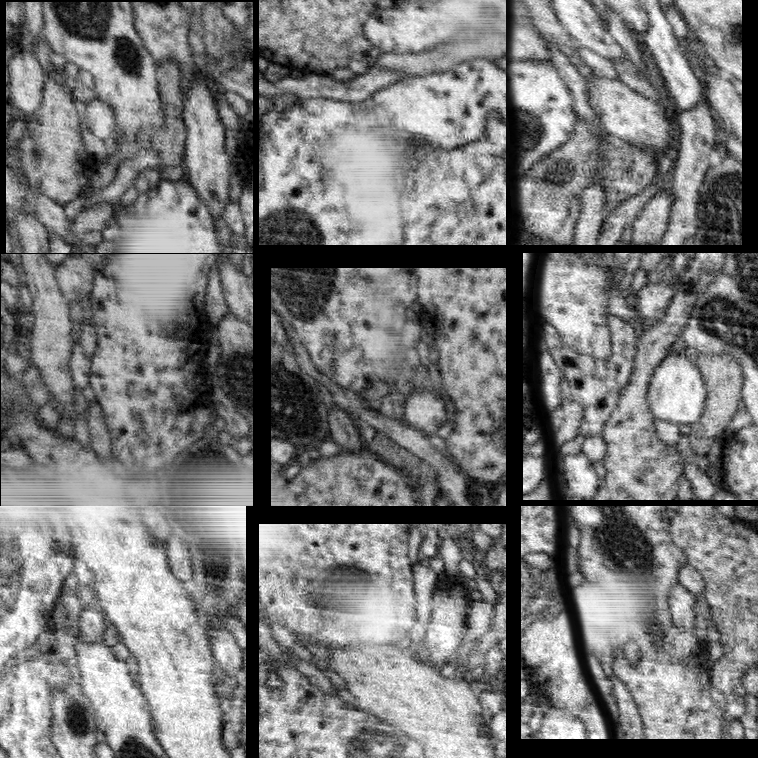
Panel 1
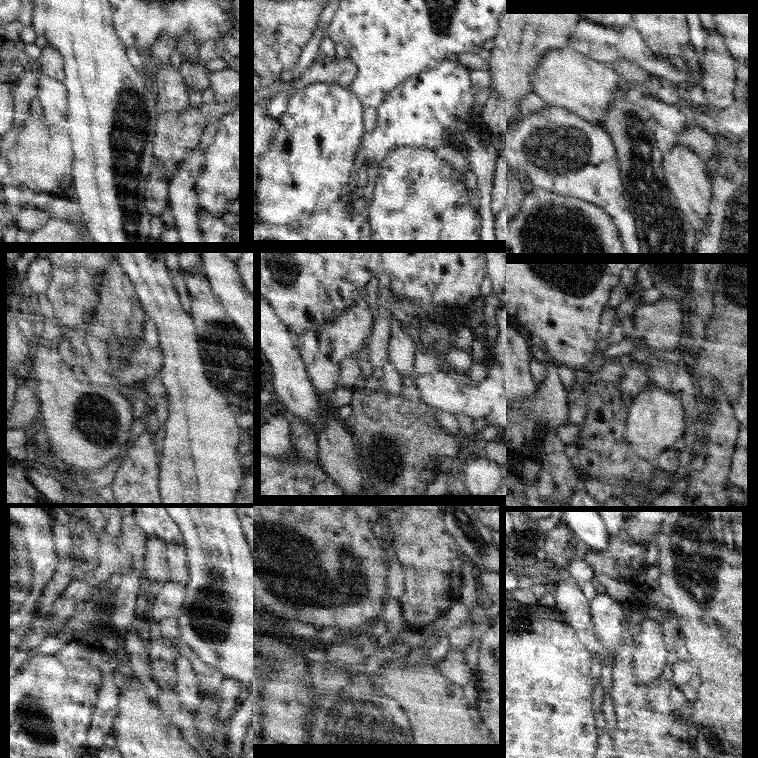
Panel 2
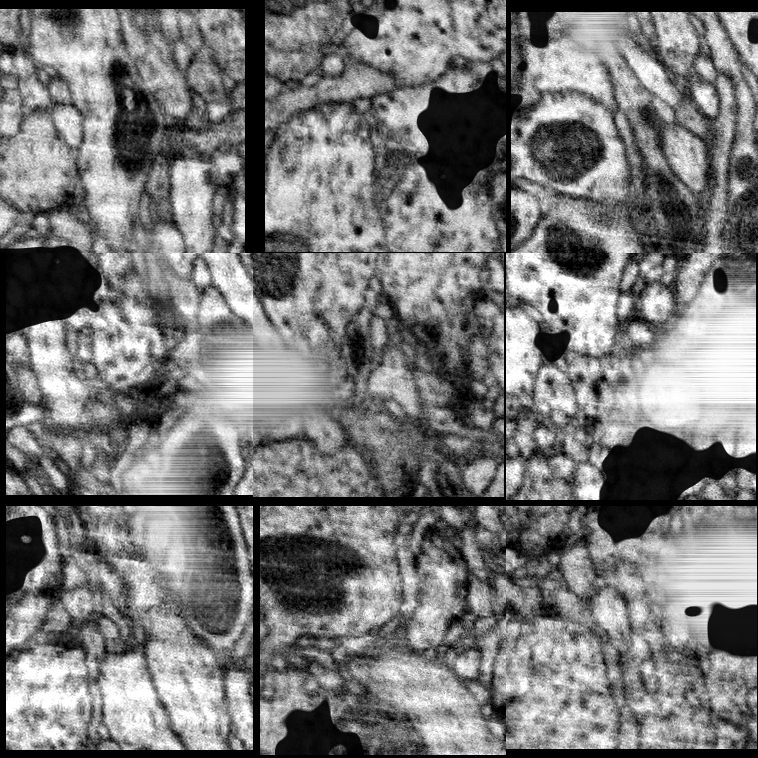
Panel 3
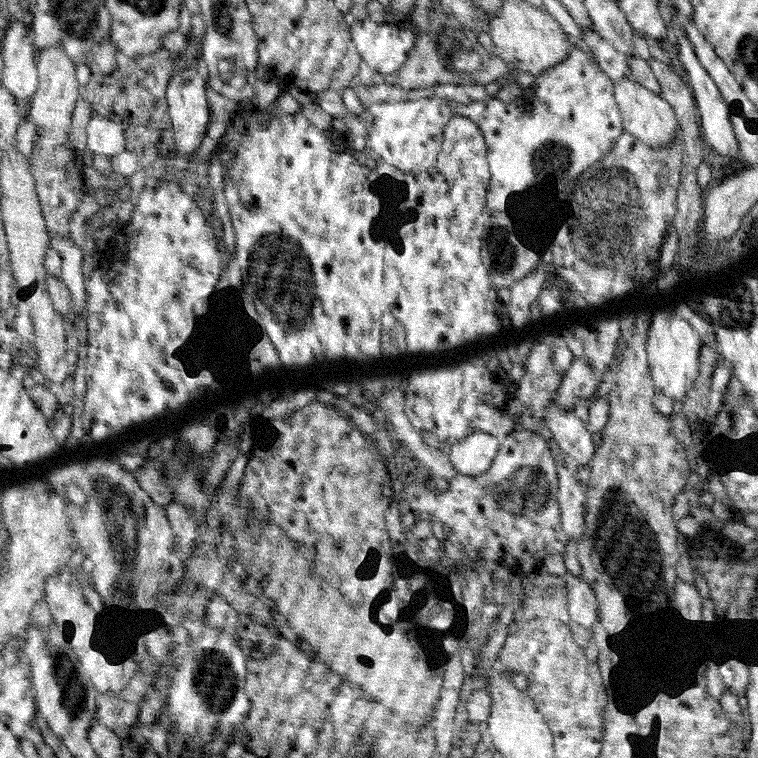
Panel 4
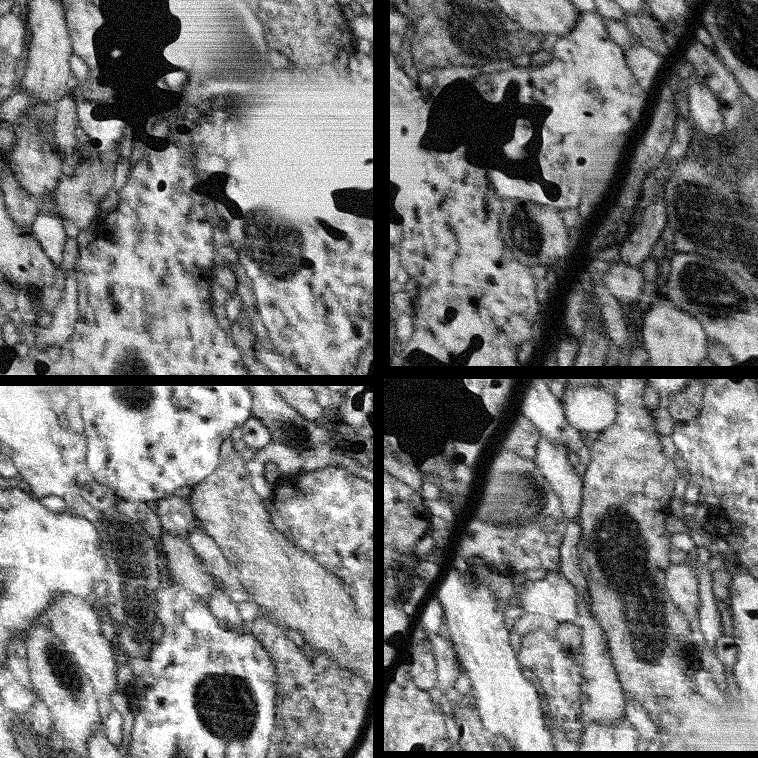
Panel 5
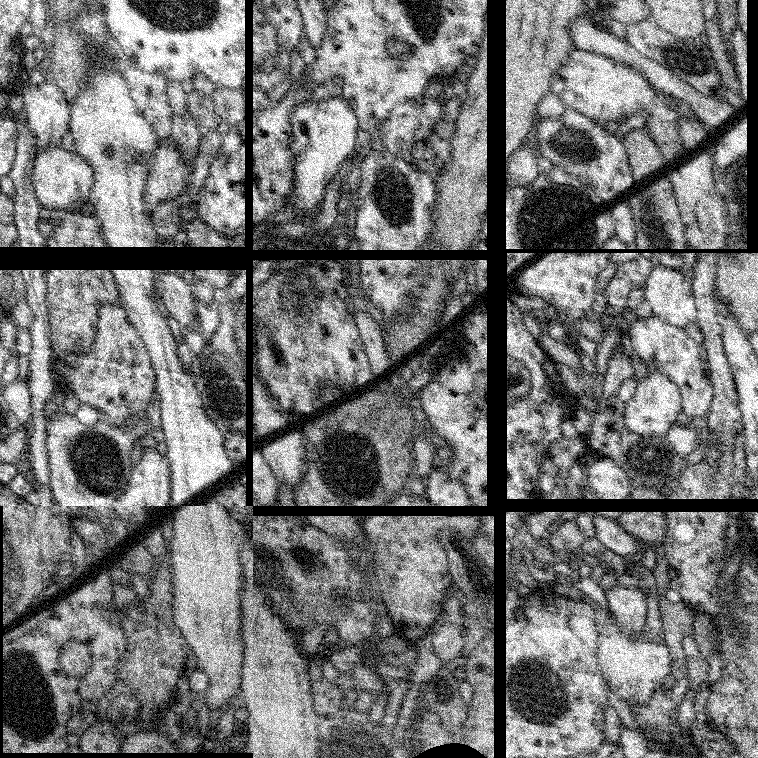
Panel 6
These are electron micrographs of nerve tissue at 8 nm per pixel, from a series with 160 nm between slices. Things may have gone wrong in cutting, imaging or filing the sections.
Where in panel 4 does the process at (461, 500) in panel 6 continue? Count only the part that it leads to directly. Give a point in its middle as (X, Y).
(474, 455)

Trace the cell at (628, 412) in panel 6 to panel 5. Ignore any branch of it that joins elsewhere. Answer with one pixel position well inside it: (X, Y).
(674, 339)

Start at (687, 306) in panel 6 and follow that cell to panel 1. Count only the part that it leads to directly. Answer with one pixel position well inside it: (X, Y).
(655, 298)

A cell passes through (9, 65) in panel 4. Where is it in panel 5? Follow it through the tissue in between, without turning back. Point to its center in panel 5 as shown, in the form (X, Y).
(11, 33)

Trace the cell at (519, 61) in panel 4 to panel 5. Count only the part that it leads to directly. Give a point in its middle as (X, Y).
(533, 0)

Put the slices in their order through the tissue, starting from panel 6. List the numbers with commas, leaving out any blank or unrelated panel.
6, 2, 3, 1, 4, 5

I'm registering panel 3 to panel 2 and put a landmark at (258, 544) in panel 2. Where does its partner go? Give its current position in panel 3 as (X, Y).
(272, 555)

